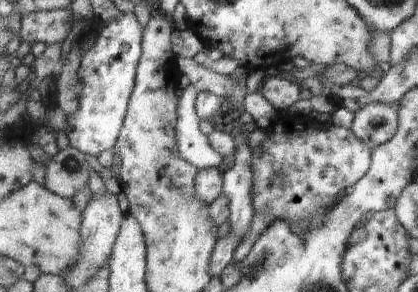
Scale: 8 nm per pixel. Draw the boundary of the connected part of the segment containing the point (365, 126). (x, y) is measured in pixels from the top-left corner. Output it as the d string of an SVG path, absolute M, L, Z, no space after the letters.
M371 103L356 113L353 131L373 149L393 139L400 128L401 103Z

